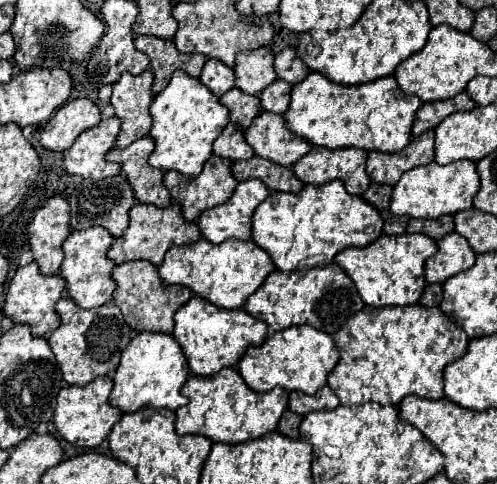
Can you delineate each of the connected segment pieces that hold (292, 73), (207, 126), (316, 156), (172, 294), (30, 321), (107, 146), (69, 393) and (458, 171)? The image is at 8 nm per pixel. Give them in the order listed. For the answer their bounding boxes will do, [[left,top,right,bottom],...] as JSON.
[[274,47,308,85],[148,71,230,179],[292,147,370,195],[112,261,192,333],[4,263,66,337],[64,117,120,179],[52,377,122,449],[390,161,480,219]]

